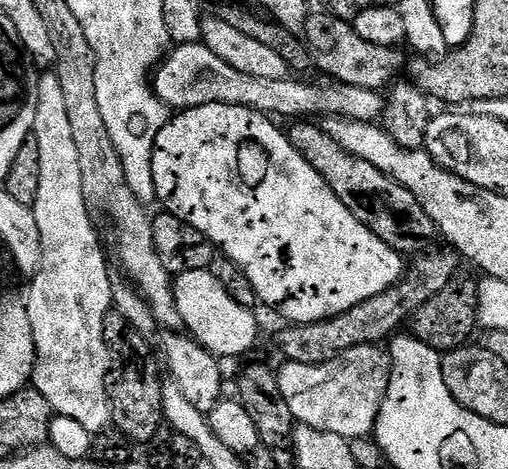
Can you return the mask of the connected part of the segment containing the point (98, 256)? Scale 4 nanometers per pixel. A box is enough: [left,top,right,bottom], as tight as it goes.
[25,73,113,433]

